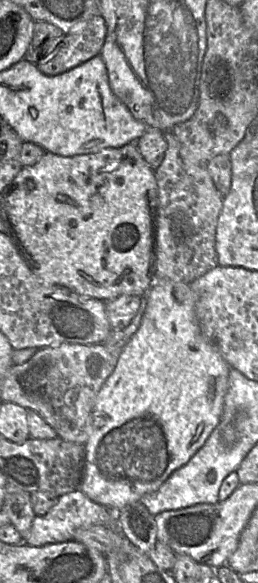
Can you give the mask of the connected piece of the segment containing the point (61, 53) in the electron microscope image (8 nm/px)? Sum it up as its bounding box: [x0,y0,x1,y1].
[36,17,106,76]

